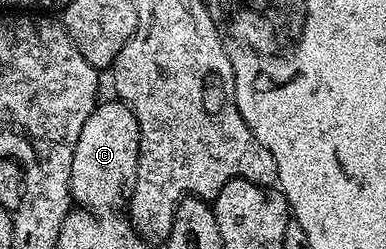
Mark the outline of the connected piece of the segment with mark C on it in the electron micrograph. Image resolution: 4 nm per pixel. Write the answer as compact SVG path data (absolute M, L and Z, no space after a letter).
M124 101L112 102L98 102L87 117L87 125L83 125L83 133L79 133L79 141L75 145L69 194L85 209L112 208L109 206L120 197L124 187L126 190L130 186L137 173L141 148L141 126L137 114Z

